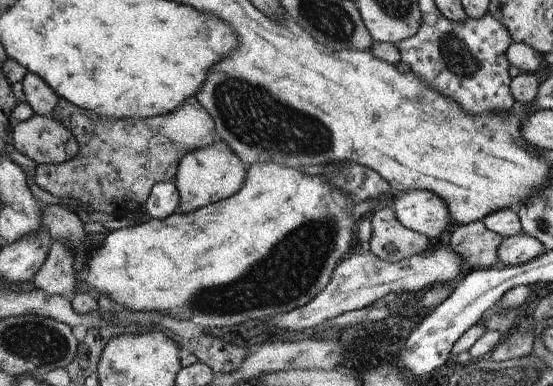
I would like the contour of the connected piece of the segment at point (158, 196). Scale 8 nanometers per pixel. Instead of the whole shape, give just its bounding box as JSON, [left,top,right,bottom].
[144,182,179,220]

